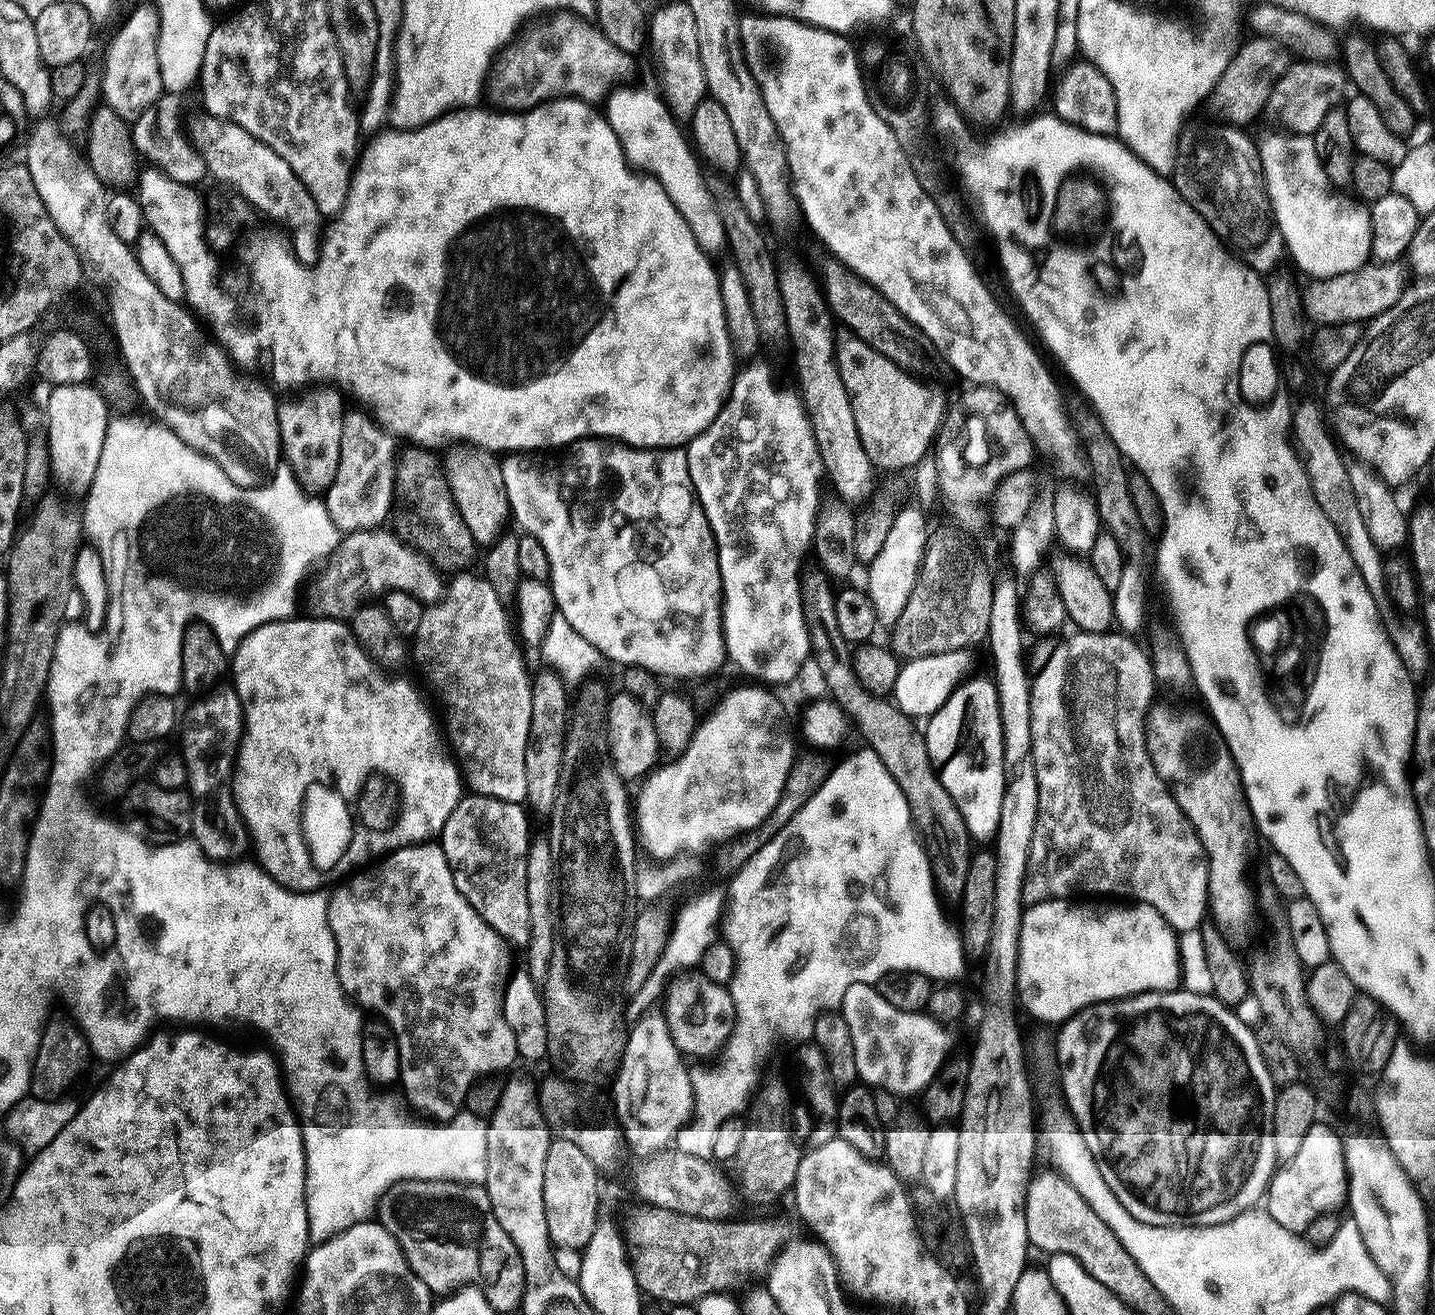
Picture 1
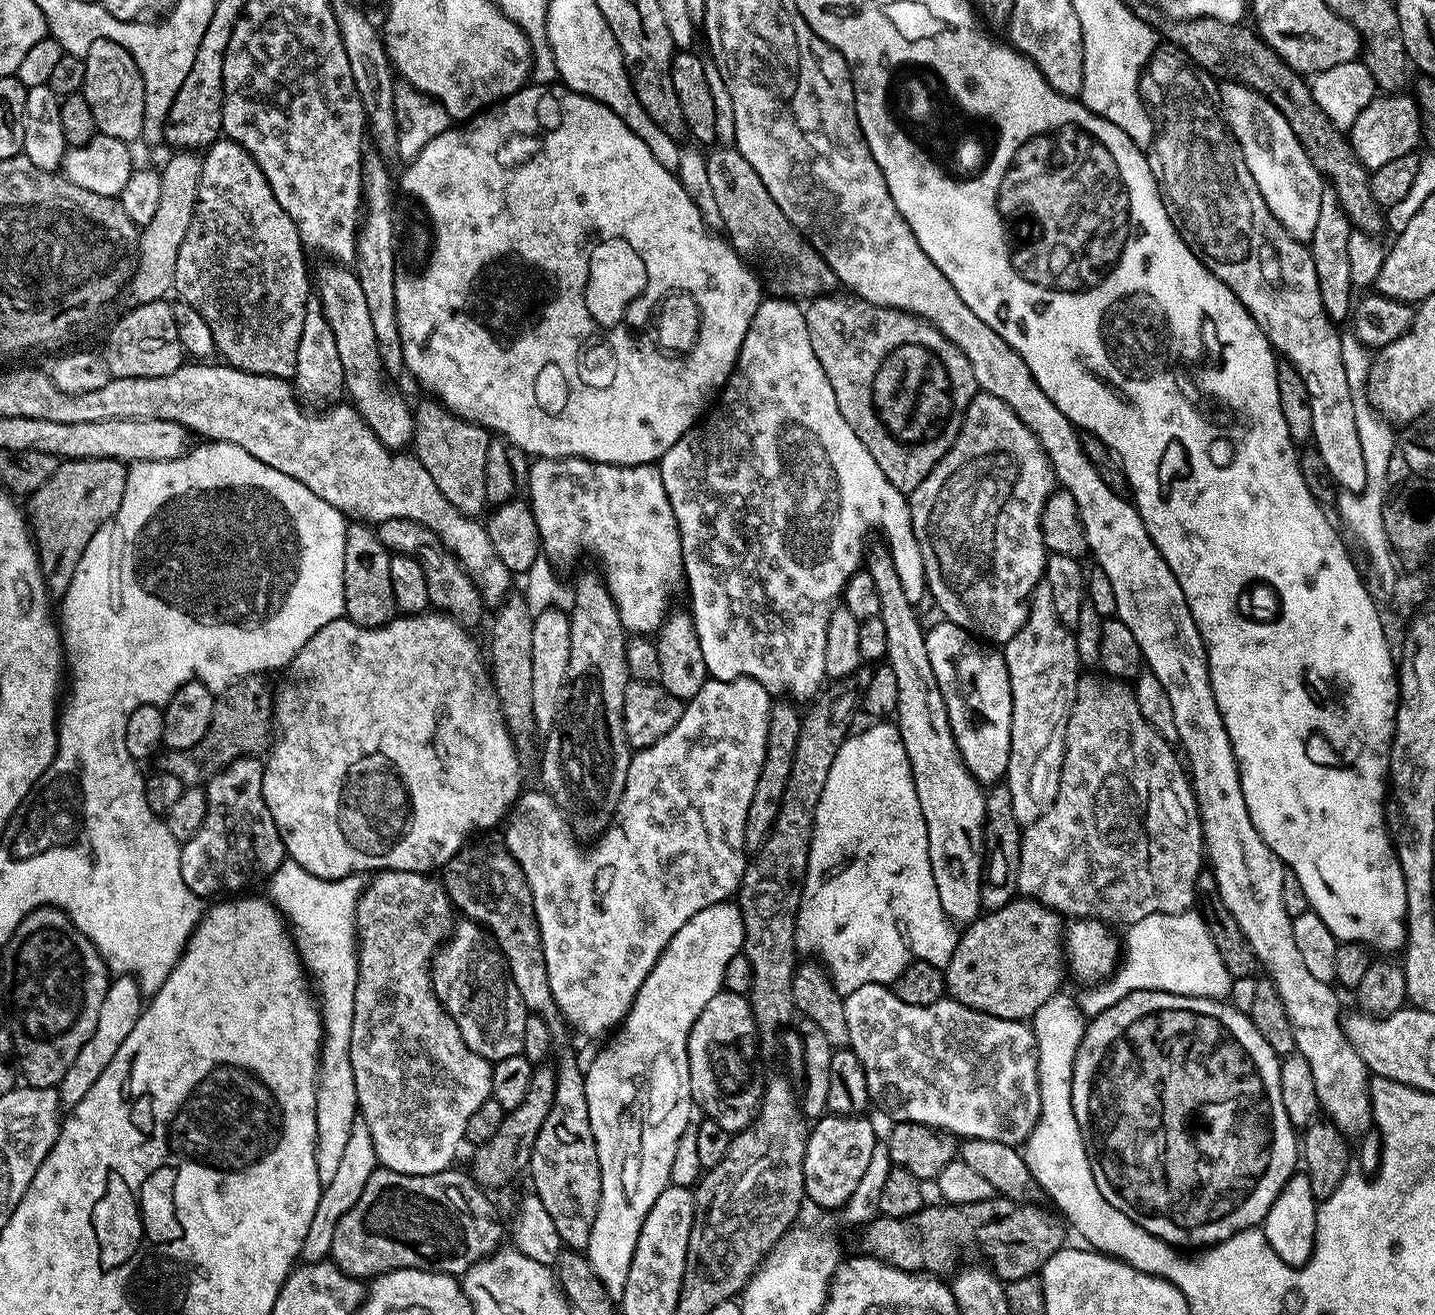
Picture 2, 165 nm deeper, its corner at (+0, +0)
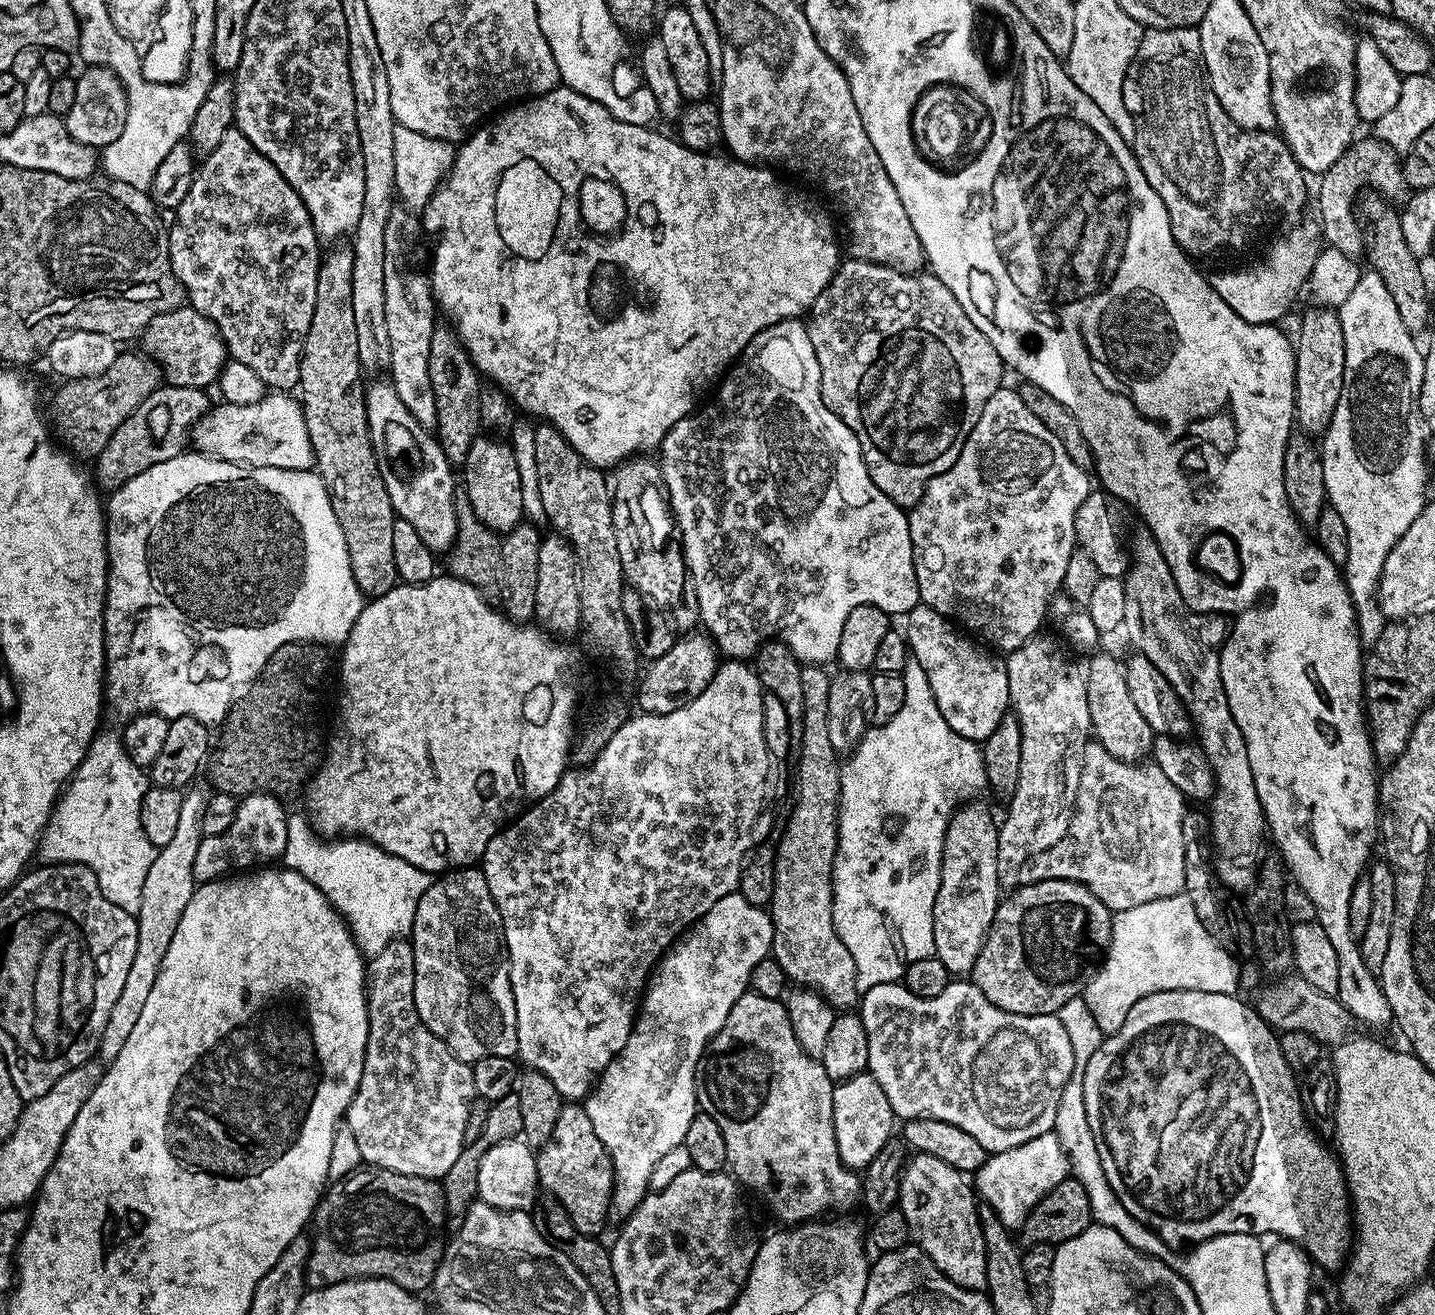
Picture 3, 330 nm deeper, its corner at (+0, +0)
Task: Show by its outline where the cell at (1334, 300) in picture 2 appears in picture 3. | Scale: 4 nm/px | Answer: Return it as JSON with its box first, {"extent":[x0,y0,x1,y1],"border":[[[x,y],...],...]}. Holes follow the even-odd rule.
{"extent":[1294,306,1346,437],"border":[[[1325,306],[1309,307],[1309,312],[1300,320],[1300,333],[1294,336],[1296,353],[1296,415],[1294,424],[1299,431],[1313,437],[1319,437],[1328,431],[1334,418],[1334,410],[1338,406],[1338,398],[1342,398],[1342,382],[1346,370],[1346,342],[1342,338],[1342,322],[1333,309]]]}

